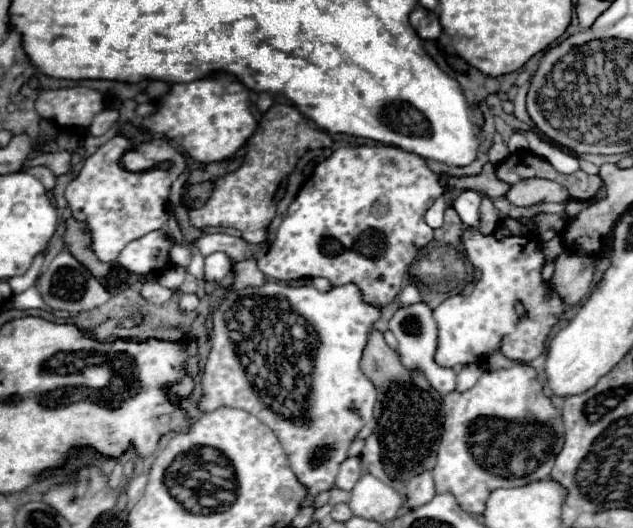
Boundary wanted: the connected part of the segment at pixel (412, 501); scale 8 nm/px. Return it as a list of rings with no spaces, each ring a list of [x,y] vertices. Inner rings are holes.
[[[431,471],[419,473],[417,477],[407,481],[407,507],[417,507],[427,501],[431,501],[435,495],[435,483],[431,477]]]

